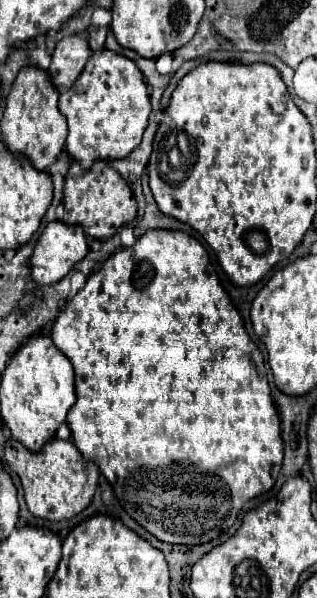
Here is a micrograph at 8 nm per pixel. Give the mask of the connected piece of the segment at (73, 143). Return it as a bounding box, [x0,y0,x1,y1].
[59,50,151,168]

